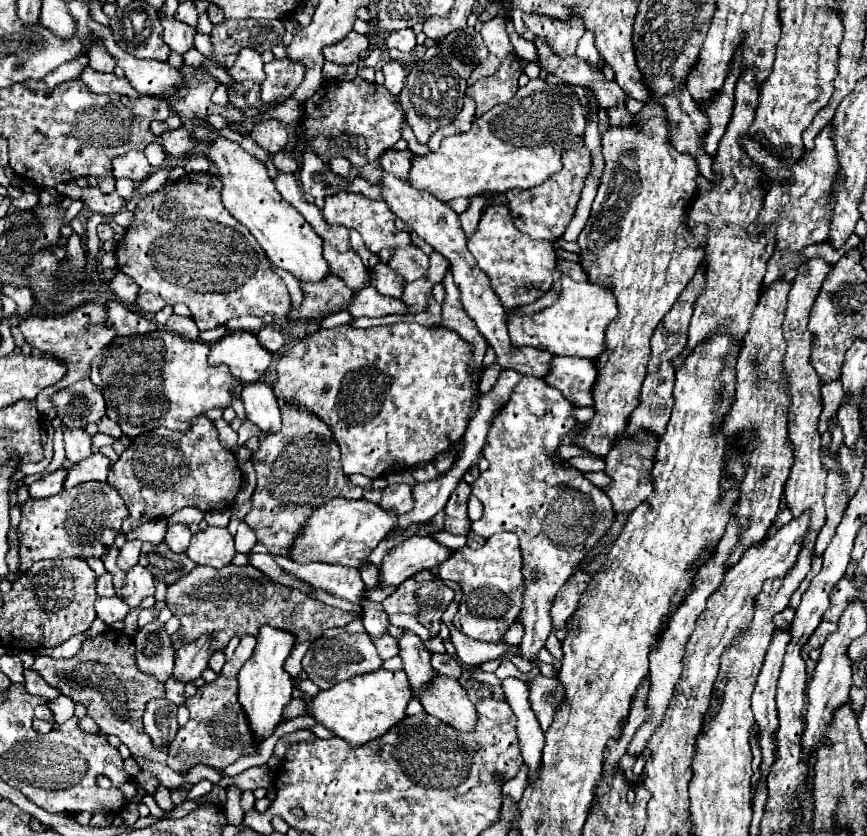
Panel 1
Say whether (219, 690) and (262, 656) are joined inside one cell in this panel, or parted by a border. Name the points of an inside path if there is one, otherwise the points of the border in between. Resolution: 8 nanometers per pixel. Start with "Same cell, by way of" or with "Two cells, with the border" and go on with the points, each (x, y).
Two cells, with the border (246, 720), (245, 713), (242, 713), (242, 708), (237, 698), (237, 674), (239, 674), (239, 670), (253, 655), (253, 650), (257, 646), (257, 638)

